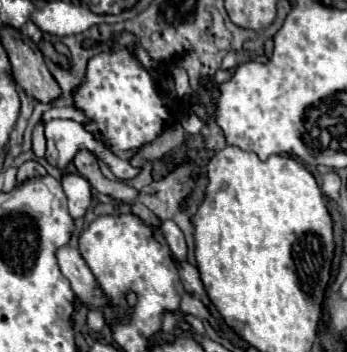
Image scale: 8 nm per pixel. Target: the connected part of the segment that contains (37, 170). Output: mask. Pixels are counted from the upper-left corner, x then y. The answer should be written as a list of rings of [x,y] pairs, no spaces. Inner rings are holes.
[[[29,160],[29,162],[23,162],[19,166],[19,172],[17,172],[17,182],[25,182],[27,178],[35,178],[35,176],[45,176],[47,170],[37,162],[37,160]]]

